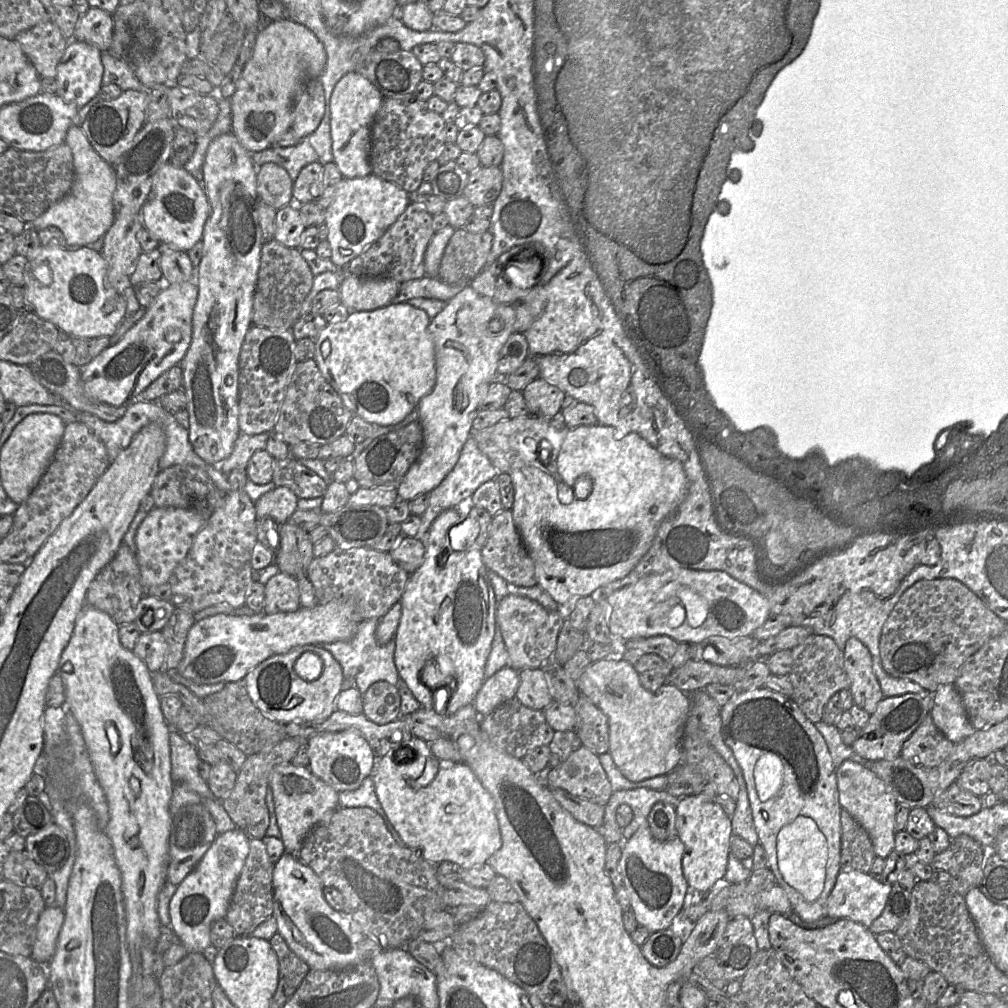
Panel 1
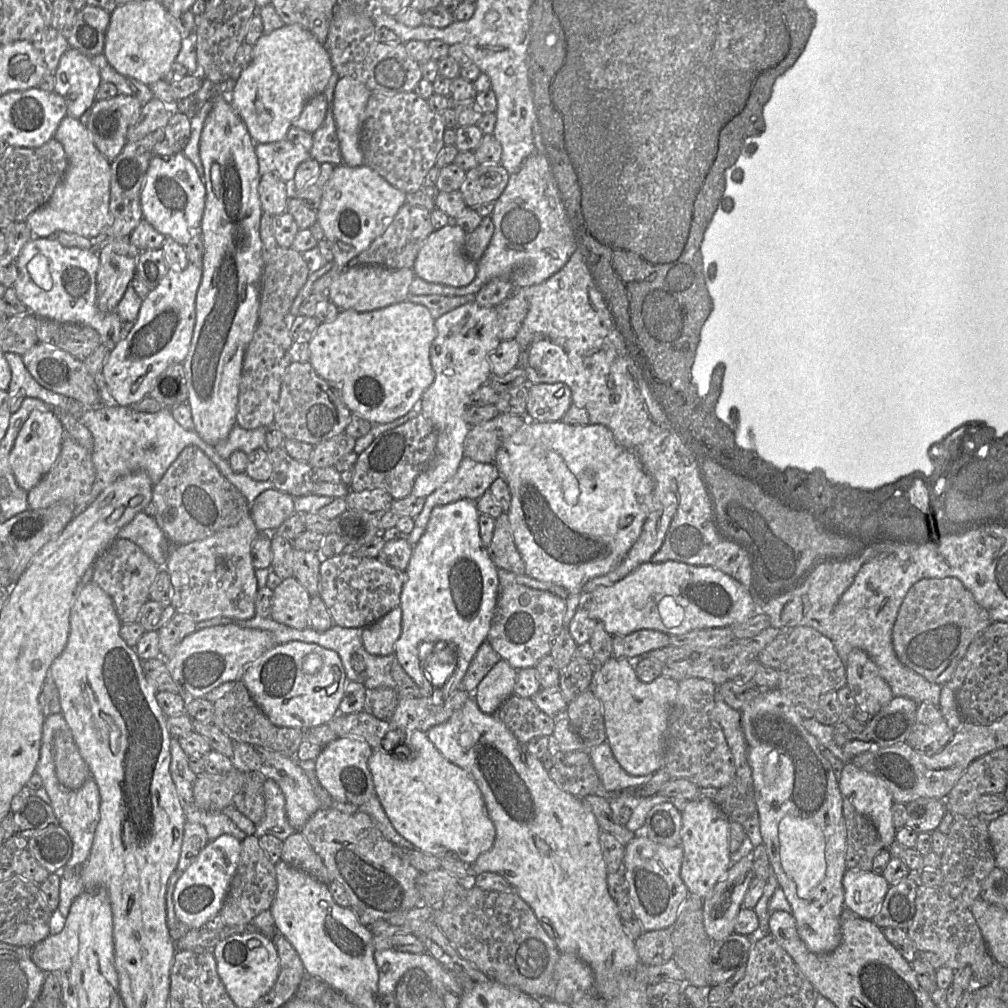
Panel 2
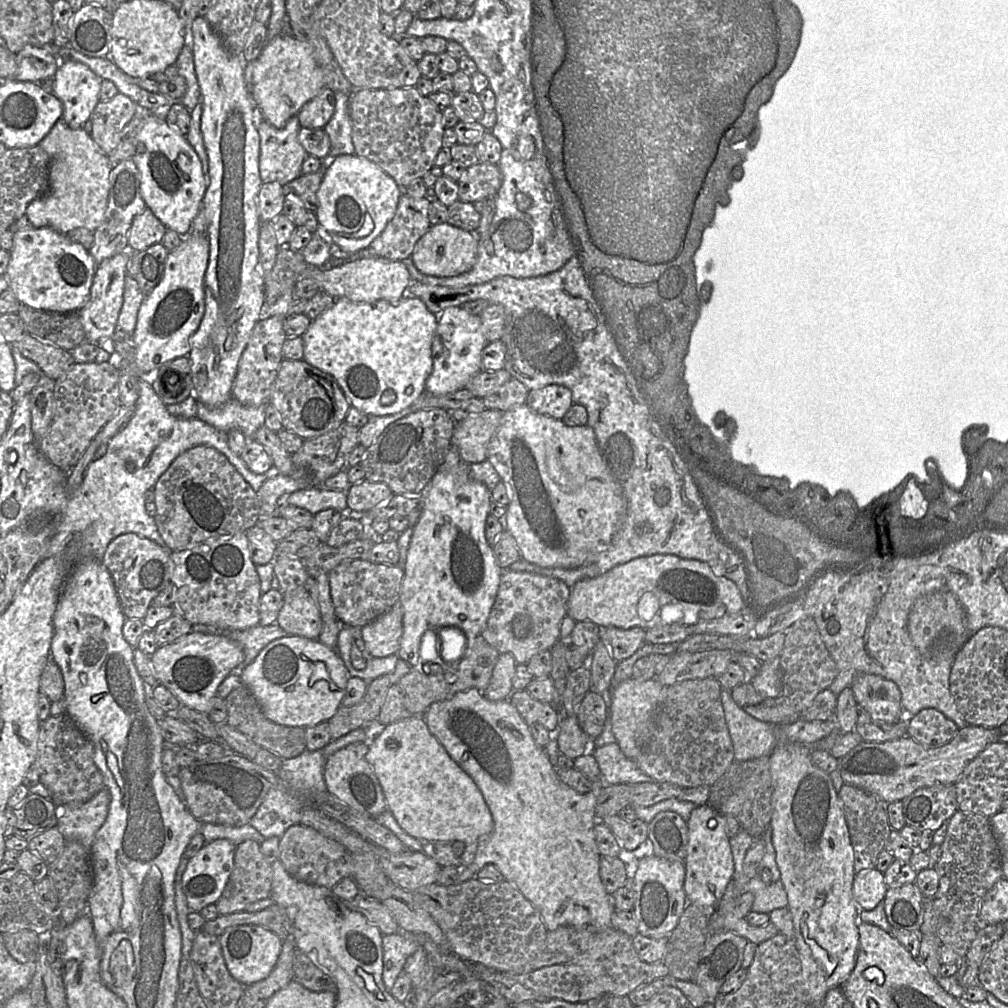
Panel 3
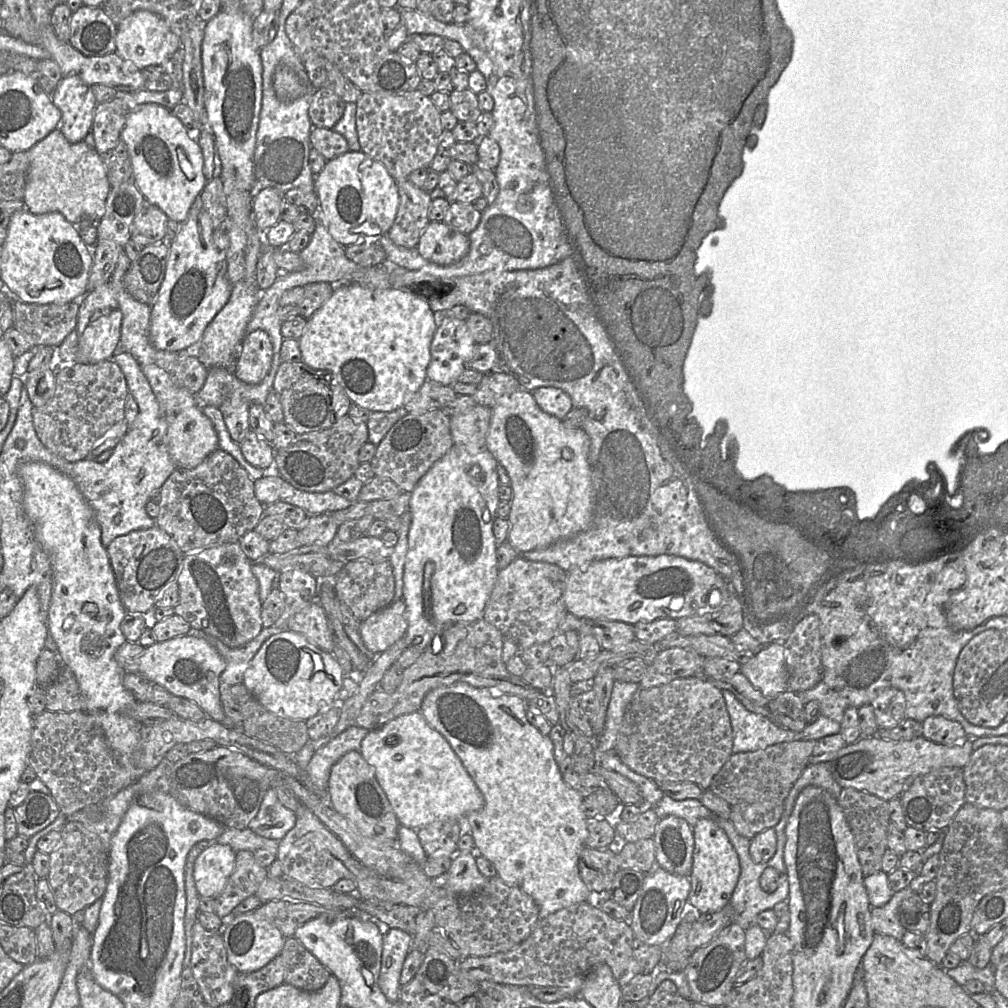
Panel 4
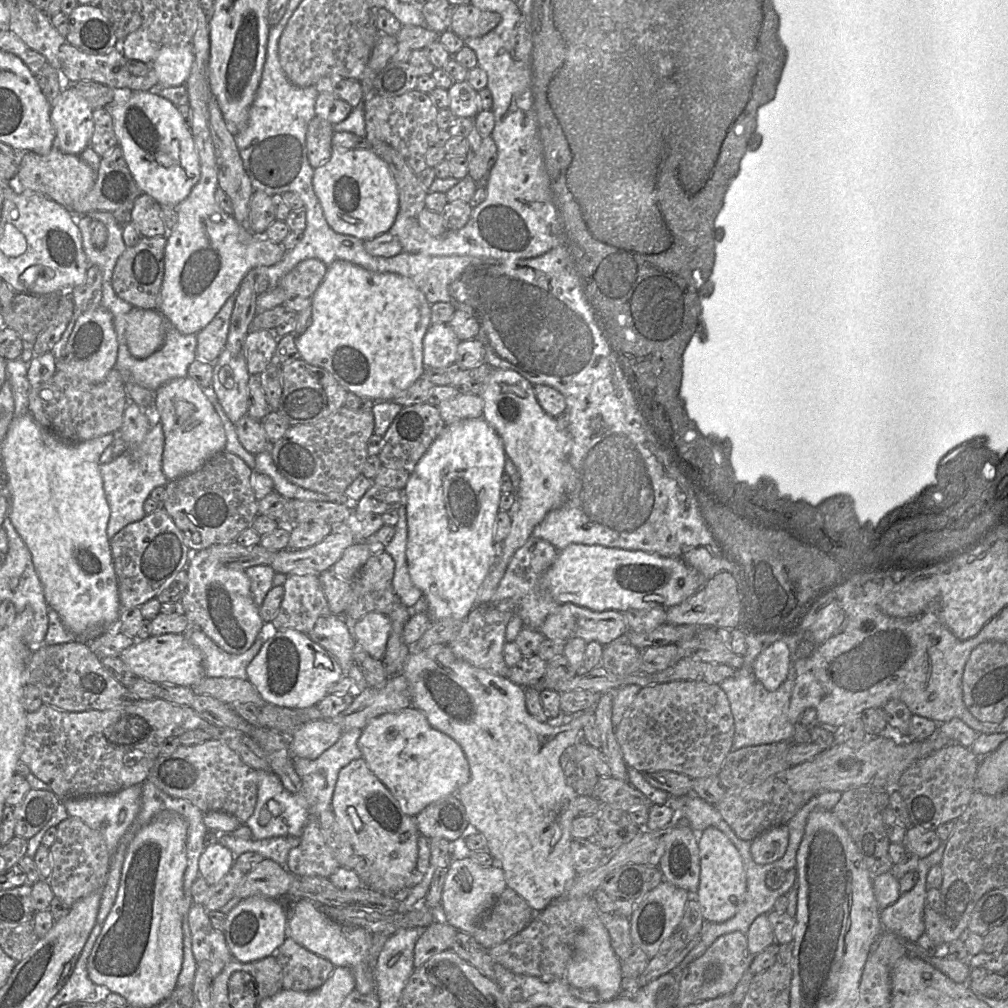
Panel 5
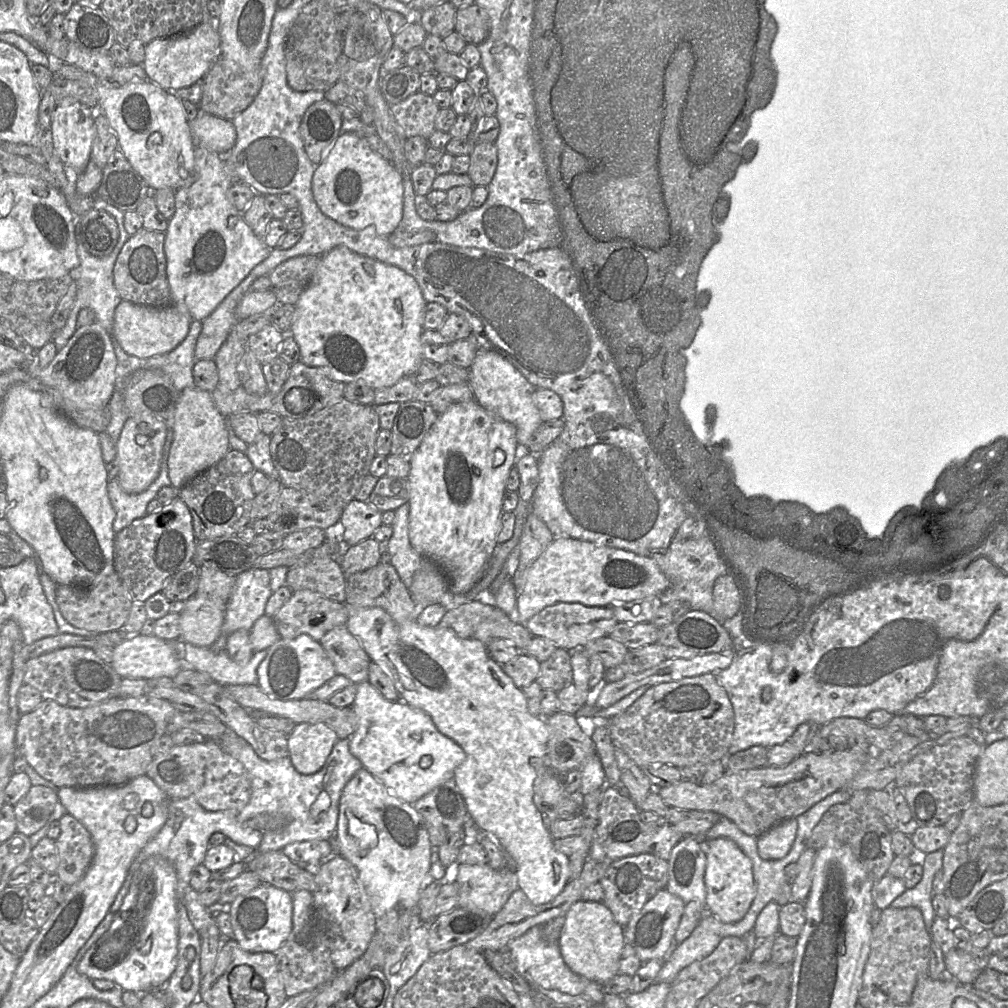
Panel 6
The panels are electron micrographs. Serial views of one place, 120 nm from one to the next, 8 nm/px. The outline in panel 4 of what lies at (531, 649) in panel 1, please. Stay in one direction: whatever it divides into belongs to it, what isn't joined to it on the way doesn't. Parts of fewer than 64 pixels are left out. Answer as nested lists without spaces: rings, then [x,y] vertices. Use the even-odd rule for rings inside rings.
[[[519,556],[499,570],[483,619],[495,626],[504,638],[514,641],[519,650],[549,642],[558,633],[567,613],[564,603],[566,582],[567,572],[556,564]]]

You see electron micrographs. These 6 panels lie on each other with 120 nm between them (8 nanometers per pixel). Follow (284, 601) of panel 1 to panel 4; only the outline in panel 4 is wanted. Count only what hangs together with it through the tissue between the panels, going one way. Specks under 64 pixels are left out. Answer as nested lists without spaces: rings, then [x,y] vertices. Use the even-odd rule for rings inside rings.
[[[313,602],[296,613],[289,620],[287,630],[303,635],[310,642],[328,653],[331,653],[335,647],[326,613],[318,602]]]

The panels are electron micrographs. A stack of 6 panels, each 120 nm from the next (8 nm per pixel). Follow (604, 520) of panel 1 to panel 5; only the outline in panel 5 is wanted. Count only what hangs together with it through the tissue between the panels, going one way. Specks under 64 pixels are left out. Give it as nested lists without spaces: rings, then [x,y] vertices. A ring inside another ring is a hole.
[[[493,368],[480,397],[484,402],[483,418],[502,439],[506,457],[514,463],[520,475],[516,500],[508,511],[511,528],[503,541],[502,556],[492,566],[477,595],[479,605],[491,605],[491,599],[515,552],[524,545],[544,517],[565,501],[570,486],[570,437],[567,430],[560,430],[555,418],[541,408],[533,385],[513,370]]]

